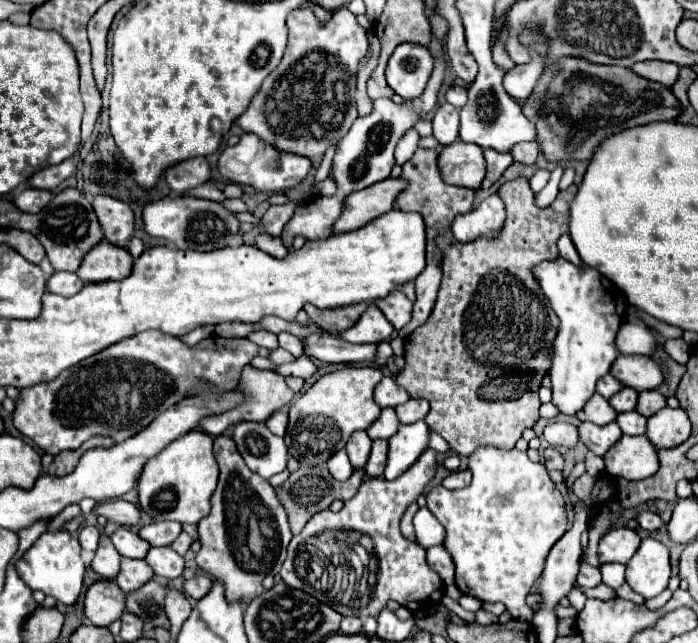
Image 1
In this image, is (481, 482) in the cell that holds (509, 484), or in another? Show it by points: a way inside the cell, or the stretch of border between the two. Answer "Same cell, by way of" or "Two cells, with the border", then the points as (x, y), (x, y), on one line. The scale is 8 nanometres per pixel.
Same cell, by way of (495, 483)

